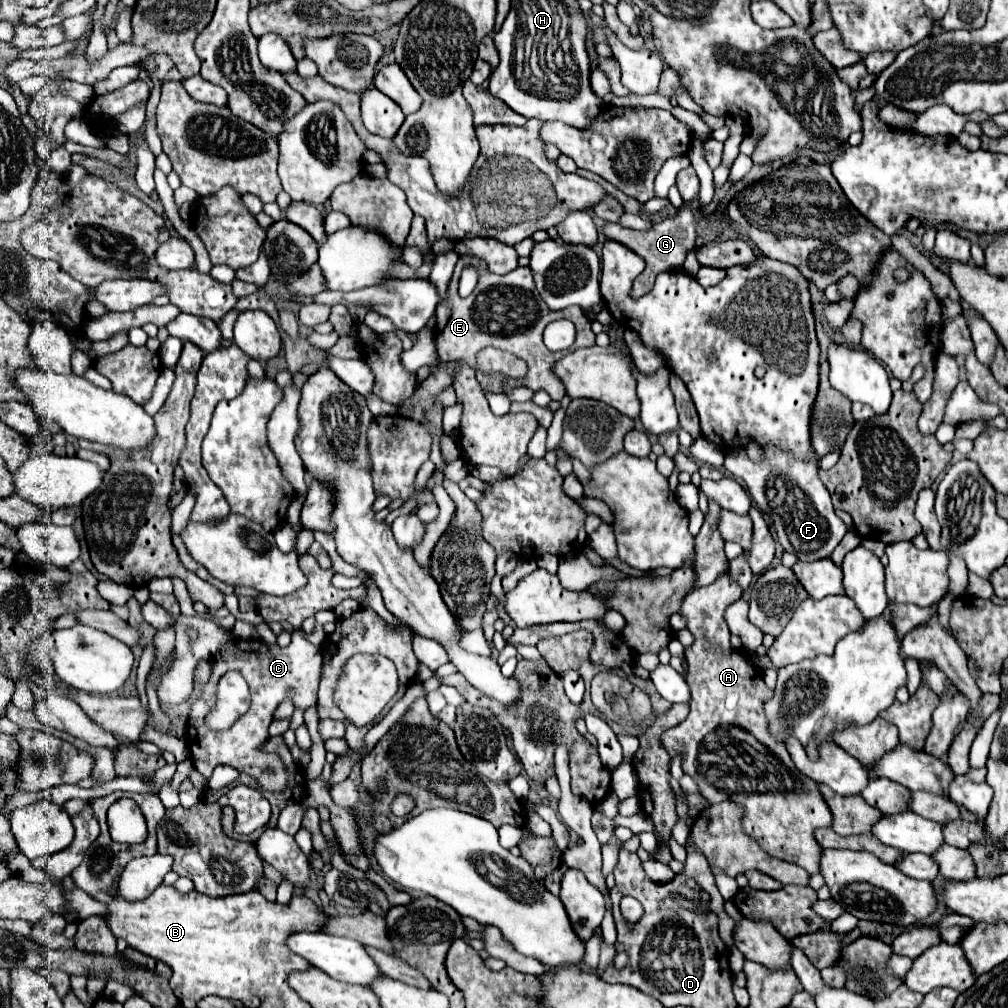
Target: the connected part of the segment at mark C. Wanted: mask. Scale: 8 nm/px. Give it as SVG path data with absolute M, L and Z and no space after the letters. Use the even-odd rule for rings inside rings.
M298 628L292 632L292 642L288 648L280 646L266 646L262 640L238 640L232 638L224 648L216 652L214 660L214 672L210 682L206 684L200 700L192 706L190 720L188 720L188 730L186 730L186 742L192 752L192 762L194 768L204 776L210 778L212 770L218 764L228 764L236 768L238 772L245 772L254 777L258 786L268 790L268 792L284 792L288 786L288 772L284 762L275 754L263 753L259 749L268 742L268 726L274 718L274 712L278 704L286 698L286 692L292 690L292 700L296 708L306 710L308 706L316 704L316 694L318 694L318 682L320 682L320 670L322 670L322 656L320 650L304 638L304 632ZM228 670L238 670L244 680L250 686L252 694L252 706L250 710L240 716L230 730L224 732L212 732L204 726L206 712L214 706L214 694L216 694L216 684L222 674Z

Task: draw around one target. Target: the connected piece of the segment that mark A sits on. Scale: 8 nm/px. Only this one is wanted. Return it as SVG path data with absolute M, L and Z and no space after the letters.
M724 574L720 582L704 586L700 590L692 590L684 598L678 614L686 618L686 628L694 636L694 644L684 650L684 656L688 660L686 682L692 694L690 714L680 726L670 728L662 734L662 744L670 756L676 754L682 756L684 774L688 774L698 784L700 794L710 804L730 800L744 810L742 812L744 834L748 834L754 842L758 842L770 856L798 864L808 874L814 874L818 872L818 858L822 848L816 846L816 840L812 840L812 830L828 828L832 822L832 814L824 798L820 798L818 784L796 770L794 762L790 760L790 754L786 752L784 742L774 738L774 734L770 732L764 704L772 698L774 690L770 690L764 684L762 672L750 660L746 660L744 652L730 644L730 630L726 626L724 612L740 596L742 596L740 586L732 582L728 574Z

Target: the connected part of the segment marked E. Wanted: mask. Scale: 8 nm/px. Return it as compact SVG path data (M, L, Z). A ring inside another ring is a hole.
M470 254L460 256L456 268L454 268L454 276L450 280L448 286L448 294L446 300L440 302L440 306L436 308L436 316L438 316L438 324L436 324L436 348L438 348L438 356L442 360L458 360L464 358L466 362L472 362L474 356L486 348L486 346L494 346L506 352L512 352L514 356L526 360L528 364L528 374L524 380L514 381L498 381L497 379L488 379L488 375L480 370L476 371L476 378L481 385L483 392L494 390L495 394L500 394L505 389L512 389L517 385L525 386L538 392L538 390L546 390L552 400L562 400L564 398L564 386L560 386L560 380L552 374L552 364L562 358L566 354L564 352L550 352L544 342L542 342L542 332L546 328L546 324L560 320L560 318L568 318L570 322L574 322L576 326L576 342L574 346L570 346L570 350L576 348L584 348L584 346L594 346L594 332L590 330L590 320L586 320L586 316L582 314L580 308L572 306L572 308L564 308L564 310L550 310L542 300L540 294L534 286L532 280L532 270L528 266L520 266L512 272L508 272L506 276L488 272L488 266L484 260L472 260ZM466 264L476 264L480 270L480 282L476 286L476 290L468 296L468 298L460 298L458 296L458 278L460 272Z

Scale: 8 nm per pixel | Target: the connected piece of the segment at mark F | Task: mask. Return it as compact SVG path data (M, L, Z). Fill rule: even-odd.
M740 450L738 454L726 454L724 468L732 476L746 482L754 504L772 520L778 542L786 552L792 552L800 560L808 562L830 558L834 548L846 536L848 528L834 514L830 494L818 480L818 466L812 466L812 462L800 462L790 454L772 454L772 450L762 452L762 462L752 462L746 456L746 450Z

